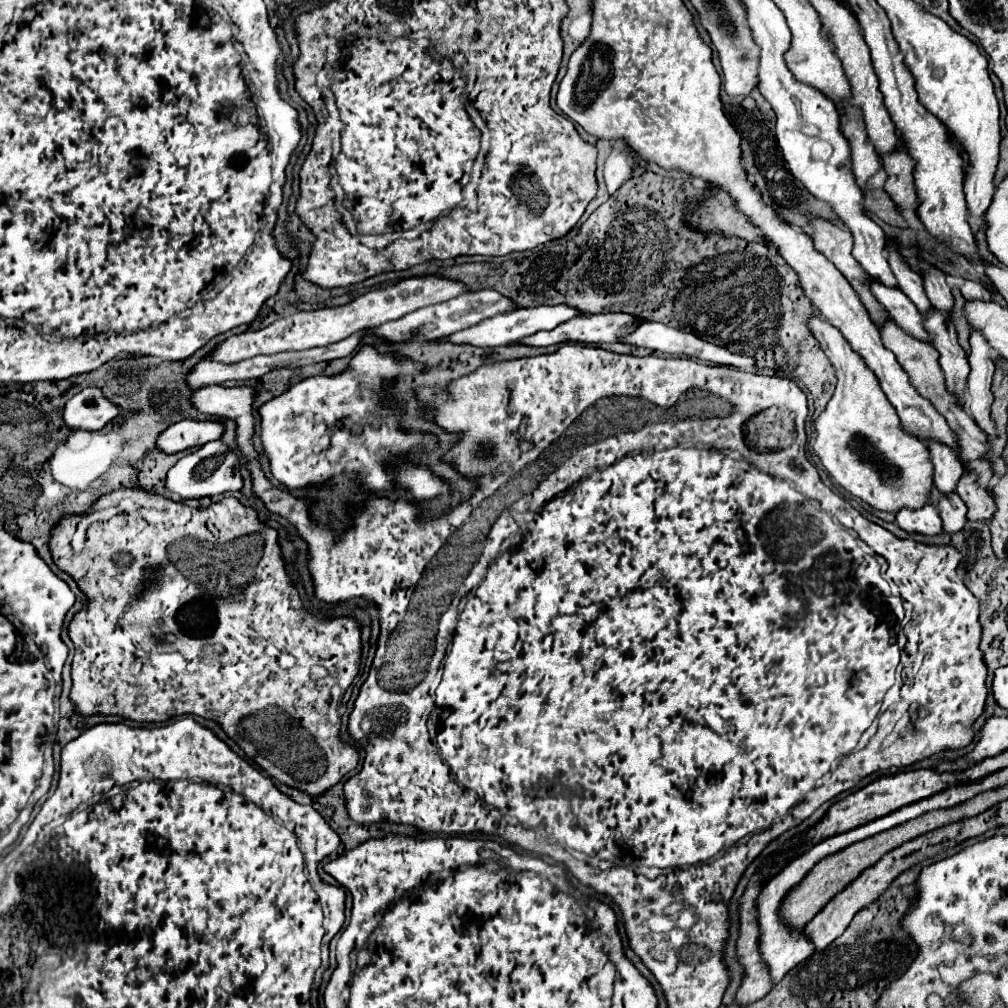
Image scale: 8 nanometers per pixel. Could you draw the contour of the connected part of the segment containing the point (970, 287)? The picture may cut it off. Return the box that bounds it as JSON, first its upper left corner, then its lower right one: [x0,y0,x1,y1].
[960,280,990,300]

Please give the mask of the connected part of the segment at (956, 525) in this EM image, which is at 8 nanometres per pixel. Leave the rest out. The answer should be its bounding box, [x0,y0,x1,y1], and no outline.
[940,494,966,534]

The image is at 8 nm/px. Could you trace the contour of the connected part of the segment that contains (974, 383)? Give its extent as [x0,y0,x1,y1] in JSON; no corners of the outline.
[968,328,996,436]

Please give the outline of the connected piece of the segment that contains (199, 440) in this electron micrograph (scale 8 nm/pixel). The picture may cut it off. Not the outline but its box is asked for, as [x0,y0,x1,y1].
[158,420,224,454]

